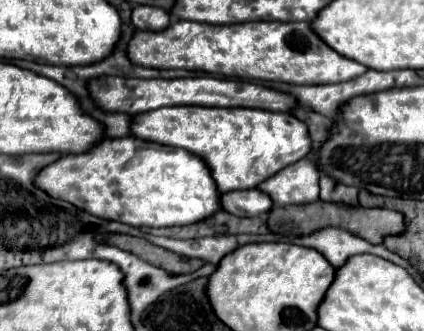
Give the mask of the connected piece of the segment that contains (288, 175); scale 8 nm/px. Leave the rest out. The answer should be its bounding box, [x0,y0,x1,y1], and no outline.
[257,158,319,204]

